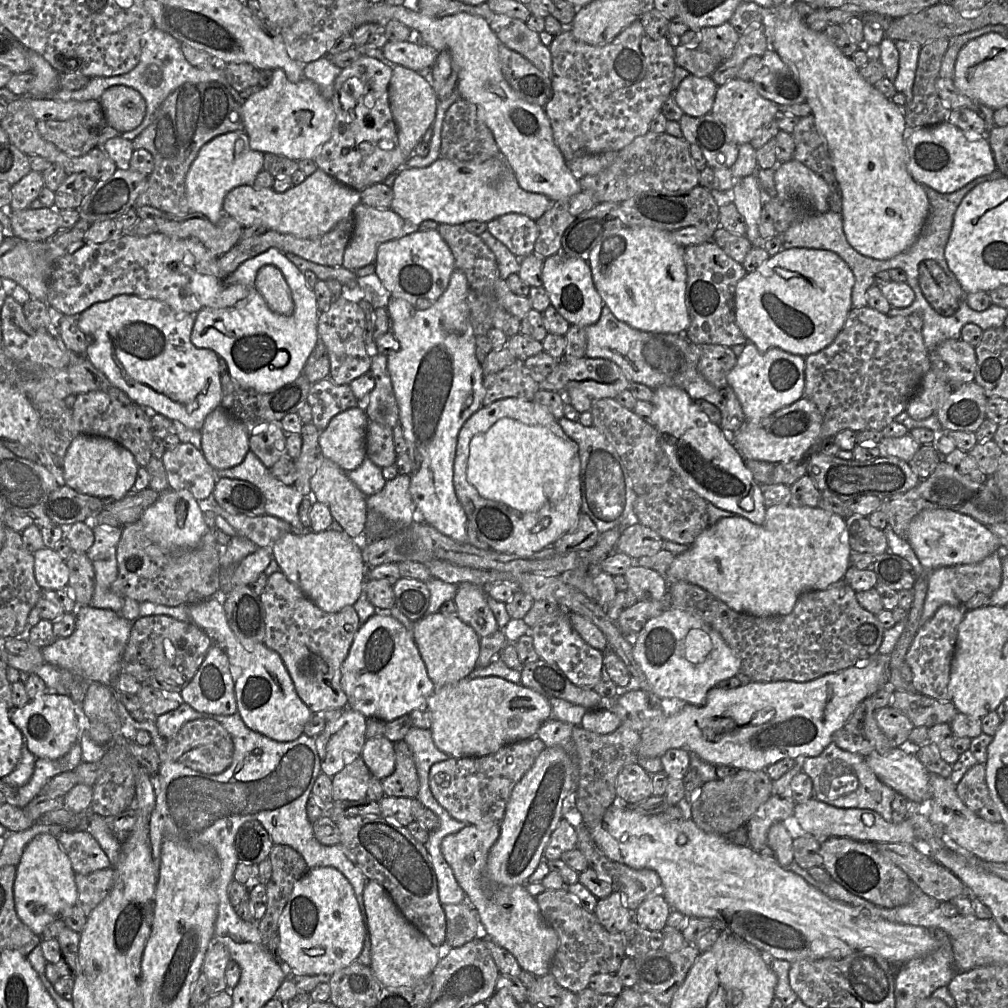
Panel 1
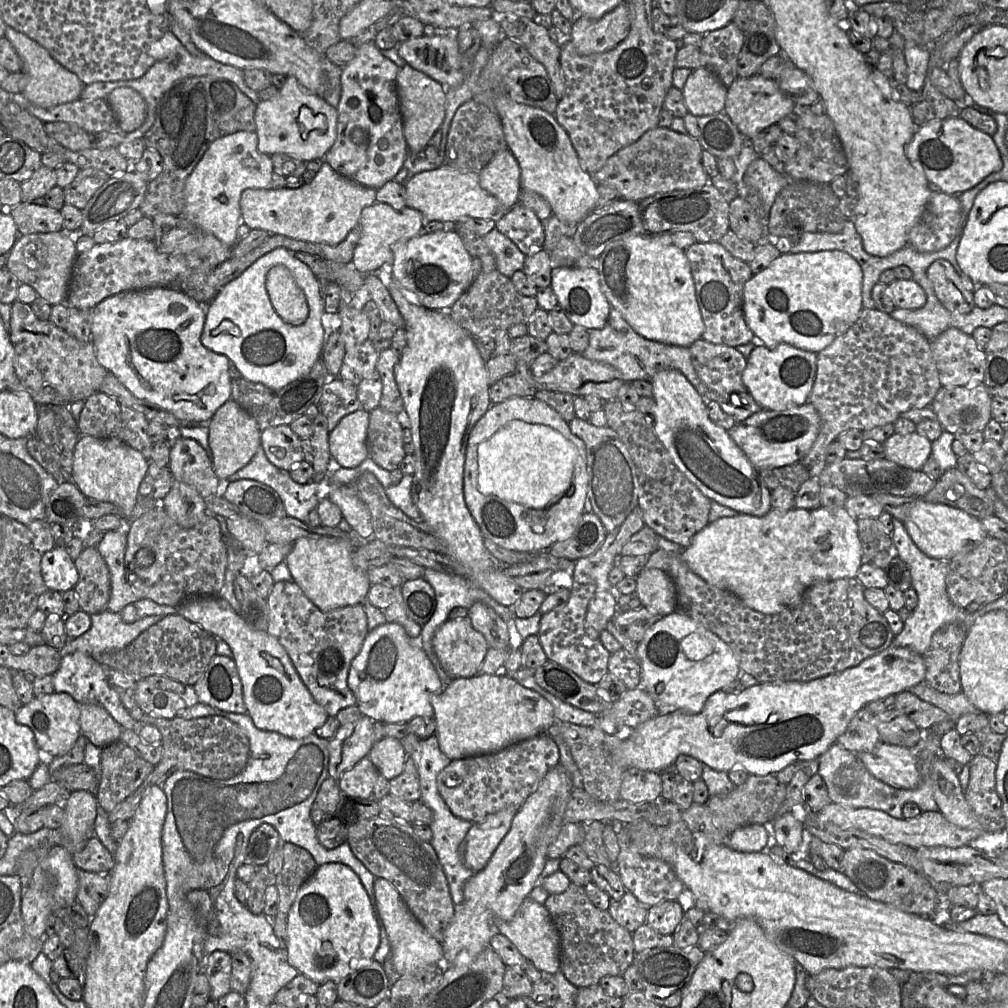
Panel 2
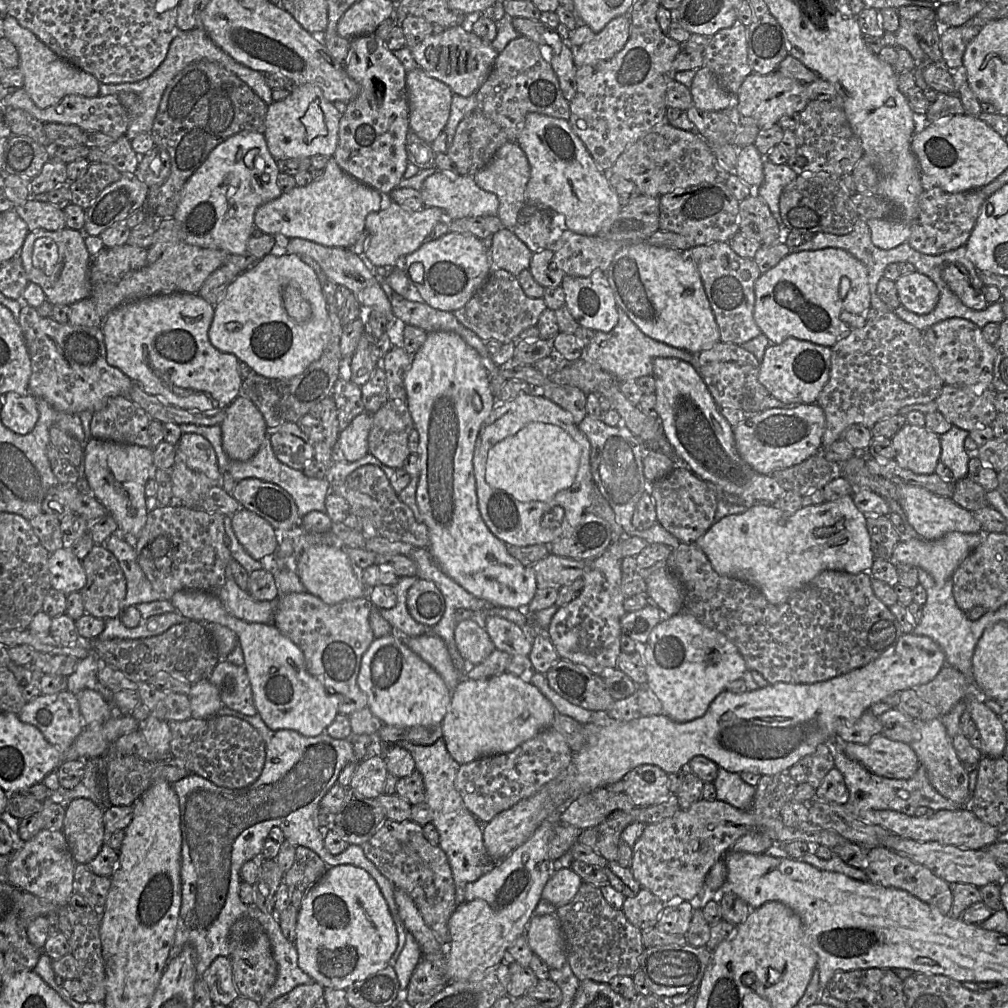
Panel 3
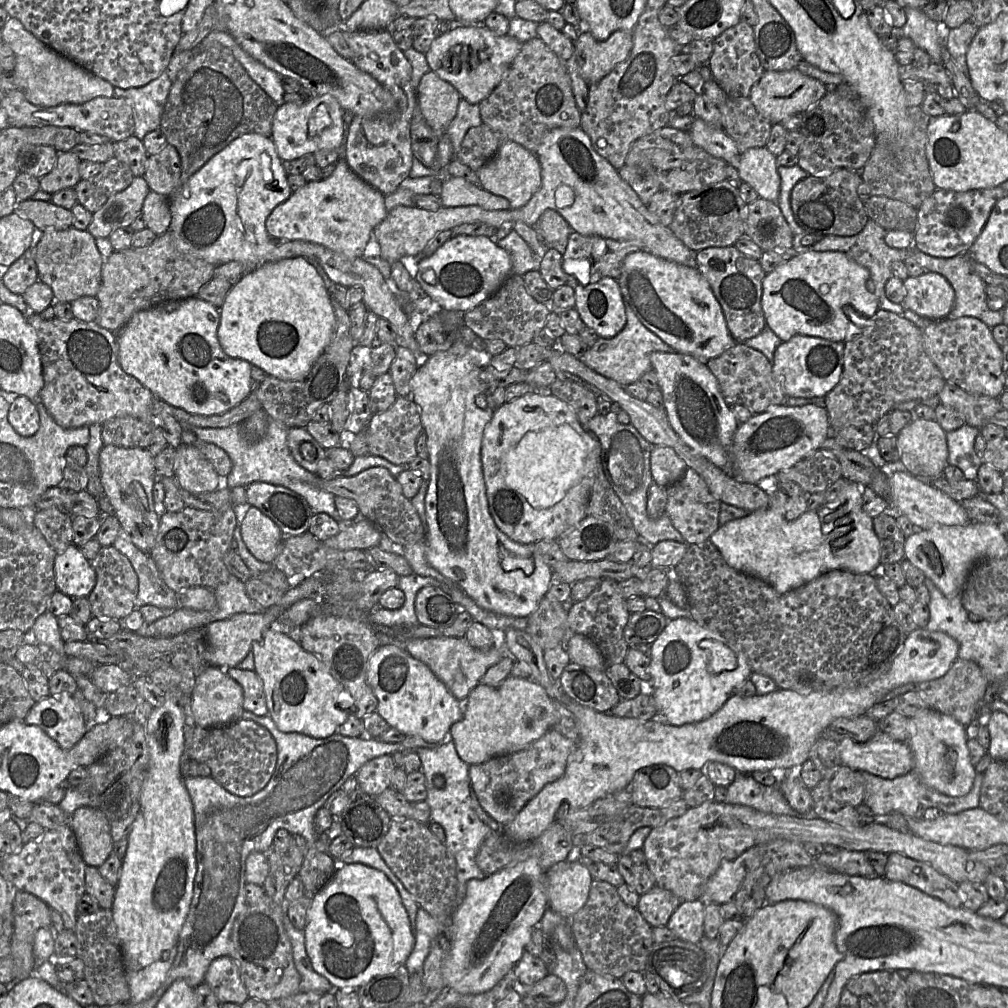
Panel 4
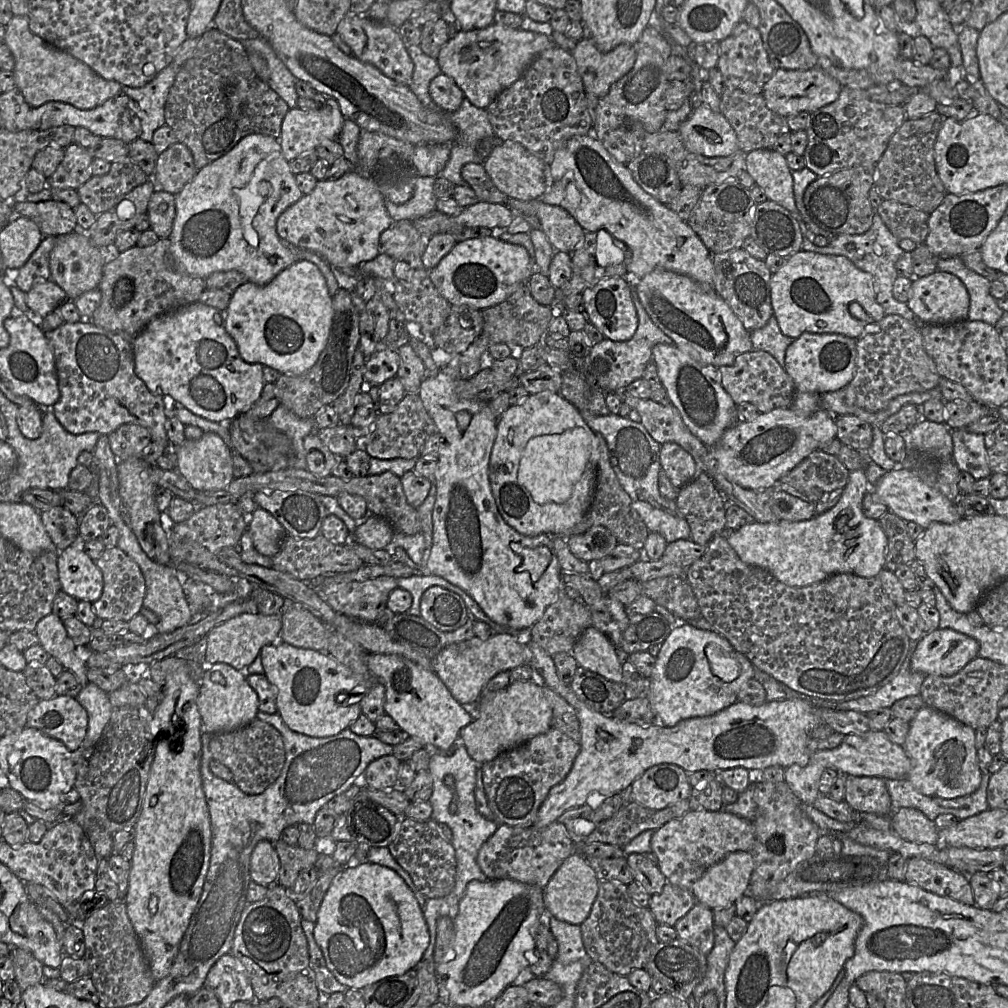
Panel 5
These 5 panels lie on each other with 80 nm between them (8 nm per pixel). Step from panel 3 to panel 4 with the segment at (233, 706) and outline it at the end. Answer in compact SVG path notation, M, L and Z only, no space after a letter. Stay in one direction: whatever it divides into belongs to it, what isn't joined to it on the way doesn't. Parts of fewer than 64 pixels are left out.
M228 668L227 674L233 678L243 689L243 707L247 712L257 716L267 716L268 708L264 686L261 678L254 671L240 668Z

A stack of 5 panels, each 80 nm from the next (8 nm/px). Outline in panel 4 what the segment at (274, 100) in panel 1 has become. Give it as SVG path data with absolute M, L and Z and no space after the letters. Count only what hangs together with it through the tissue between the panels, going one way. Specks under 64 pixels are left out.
M315 95L304 103L284 102L279 105L272 123L271 139L282 161L293 160L321 149L339 149L344 144L346 126L343 109L331 95Z

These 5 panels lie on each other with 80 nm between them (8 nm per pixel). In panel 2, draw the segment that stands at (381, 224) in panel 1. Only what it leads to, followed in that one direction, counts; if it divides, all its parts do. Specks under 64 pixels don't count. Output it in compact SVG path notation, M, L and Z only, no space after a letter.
M380 202L365 207L360 214L359 226L361 236L355 247L351 263L363 274L386 267L393 260L396 244L401 244L419 235L423 231L424 215L415 209L404 207L396 210L390 205Z

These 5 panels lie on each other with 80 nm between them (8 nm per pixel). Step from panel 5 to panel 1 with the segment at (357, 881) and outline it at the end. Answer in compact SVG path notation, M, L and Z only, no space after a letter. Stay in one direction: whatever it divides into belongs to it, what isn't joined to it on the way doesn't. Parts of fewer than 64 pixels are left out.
M332 867L310 869L294 885L278 922L279 955L290 968L302 975L332 975L337 970L356 962L368 937L363 913L353 887L347 878Z

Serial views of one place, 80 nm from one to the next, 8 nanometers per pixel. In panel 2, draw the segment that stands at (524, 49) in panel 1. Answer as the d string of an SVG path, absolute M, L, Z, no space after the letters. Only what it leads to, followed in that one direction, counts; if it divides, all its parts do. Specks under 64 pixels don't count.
M501 15L497 21L505 38L522 44L545 67L557 98L562 98L565 82L560 65L560 47L550 38L548 30L531 19L515 15Z

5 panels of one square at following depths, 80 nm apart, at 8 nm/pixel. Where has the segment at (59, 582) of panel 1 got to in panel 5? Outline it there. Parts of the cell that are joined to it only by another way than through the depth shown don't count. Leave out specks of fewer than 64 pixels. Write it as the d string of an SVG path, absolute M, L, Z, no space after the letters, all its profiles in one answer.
M69 546L57 555L61 590L77 600L93 603L103 591L103 574L84 551Z

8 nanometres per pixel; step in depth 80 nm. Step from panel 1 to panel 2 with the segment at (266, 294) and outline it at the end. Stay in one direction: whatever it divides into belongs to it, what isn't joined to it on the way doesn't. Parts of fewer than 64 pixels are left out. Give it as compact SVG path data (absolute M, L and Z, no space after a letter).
M272 267L265 285L273 308L284 321L293 326L306 321L309 315L306 297L286 267Z

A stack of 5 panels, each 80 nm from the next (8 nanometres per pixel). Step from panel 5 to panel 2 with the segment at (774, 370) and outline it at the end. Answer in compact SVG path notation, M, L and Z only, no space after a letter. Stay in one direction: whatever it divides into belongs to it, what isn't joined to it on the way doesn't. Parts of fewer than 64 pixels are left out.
M703 339L696 340L689 349L691 362L698 377L709 389L723 395L721 409L732 416L736 424L762 410L742 381L742 373L747 364L747 357L735 347L714 344Z

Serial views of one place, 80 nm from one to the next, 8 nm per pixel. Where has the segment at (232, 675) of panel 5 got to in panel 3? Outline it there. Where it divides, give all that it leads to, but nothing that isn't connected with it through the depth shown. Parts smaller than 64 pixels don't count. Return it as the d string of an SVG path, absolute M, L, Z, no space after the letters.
M202 679L193 684L188 698L190 700L192 717L195 719L217 716L218 711L224 707L218 688L208 679Z

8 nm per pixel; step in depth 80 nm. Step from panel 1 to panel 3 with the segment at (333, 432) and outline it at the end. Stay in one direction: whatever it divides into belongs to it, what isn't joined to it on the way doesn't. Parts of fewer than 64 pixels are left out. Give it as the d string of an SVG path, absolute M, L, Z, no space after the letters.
M365 411L357 415L339 433L336 448L341 454L341 458L348 462L354 462L367 455L371 424L371 415Z

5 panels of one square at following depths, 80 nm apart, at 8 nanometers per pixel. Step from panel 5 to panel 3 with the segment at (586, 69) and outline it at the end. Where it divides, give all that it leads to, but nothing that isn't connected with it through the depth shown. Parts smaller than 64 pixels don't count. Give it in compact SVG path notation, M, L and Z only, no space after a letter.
M628 14L611 19L599 32L592 31L587 25L577 26L569 39L575 65L592 65L612 58L624 47L629 34Z

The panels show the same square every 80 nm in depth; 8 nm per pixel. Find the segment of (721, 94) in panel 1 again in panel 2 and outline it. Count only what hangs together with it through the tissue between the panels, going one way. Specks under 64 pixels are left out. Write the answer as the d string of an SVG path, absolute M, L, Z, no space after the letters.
M757 73L750 77L737 78L727 87L723 112L746 139L751 139L764 128L793 113L794 108L794 102L780 90L777 80L765 78Z

